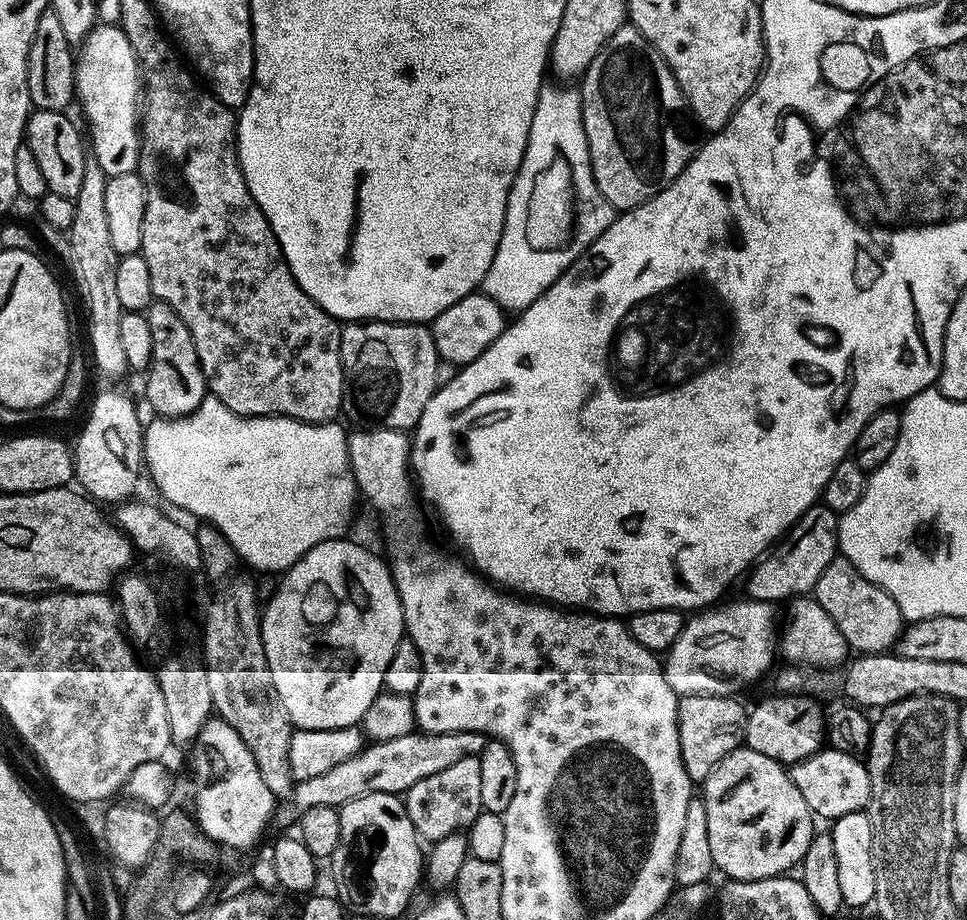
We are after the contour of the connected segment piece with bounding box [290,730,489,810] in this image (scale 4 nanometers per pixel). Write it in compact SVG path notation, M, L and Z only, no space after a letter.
M414 730L402 738L377 740L361 748L354 758L340 762L326 774L318 774L315 778L306 778L295 785L290 800L297 804L297 809L314 806L330 806L339 810L346 802L354 798L362 798L366 794L394 792L403 794L414 786L414 782L422 782L422 778L430 778L430 774L438 774L462 762L462 758L479 756L480 751L488 744L489 737L483 732L447 732L434 734Z

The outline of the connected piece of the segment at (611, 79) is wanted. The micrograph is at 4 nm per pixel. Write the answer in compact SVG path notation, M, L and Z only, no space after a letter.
M619 28L606 41L594 62L590 62L584 71L578 91L594 182L613 209L627 210L645 204L650 197L657 196L671 180L678 178L678 174L682 174L682 170L696 156L696 149L702 143L696 117L688 109L688 102L674 74L668 69L668 63L637 28Z

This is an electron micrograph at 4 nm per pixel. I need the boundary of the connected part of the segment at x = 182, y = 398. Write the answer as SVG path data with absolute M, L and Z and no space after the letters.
M154 302L146 315L150 322L150 338L154 342L146 373L148 381L144 384L148 404L160 418L189 416L206 395L204 371L198 362L198 350L194 350L194 338L190 338L186 322L182 322L182 318L178 318L178 314L170 310L170 306Z

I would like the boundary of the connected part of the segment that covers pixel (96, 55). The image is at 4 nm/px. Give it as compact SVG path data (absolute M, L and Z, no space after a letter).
M97 23L91 34L83 44L79 45L75 53L76 61L76 95L84 107L84 116L88 119L88 128L92 131L90 136L90 152L102 166L108 176L130 174L137 171L140 162L140 130L138 127L138 97L142 92L142 77L140 63L136 61L134 50L126 38L126 34L115 24Z

